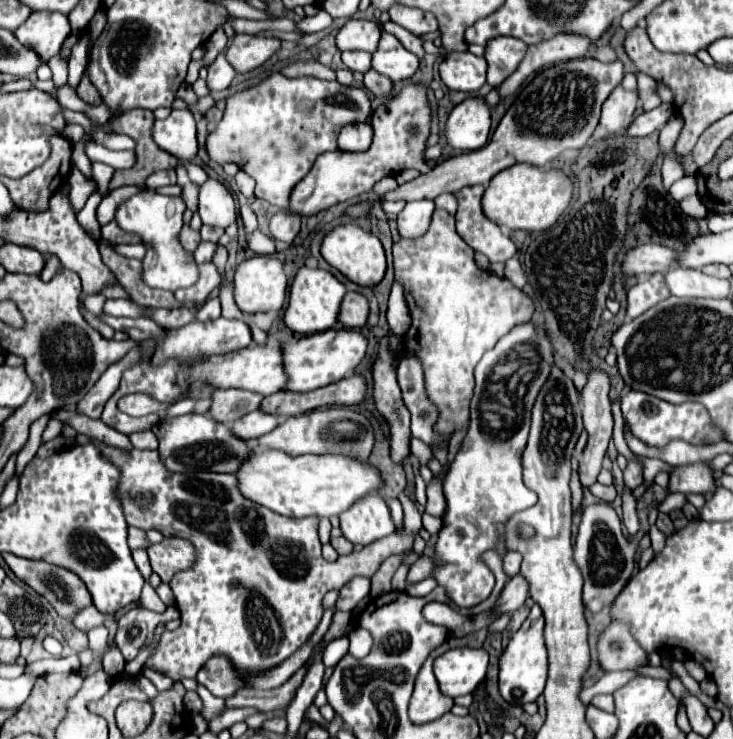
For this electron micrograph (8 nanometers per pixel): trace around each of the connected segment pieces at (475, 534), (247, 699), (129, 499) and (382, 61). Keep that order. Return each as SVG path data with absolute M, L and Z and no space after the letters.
M523 323L487 351L475 369L471 425L443 481L447 511L435 543L437 565L431 573L457 607L473 607L489 597L495 577L483 563L483 553L497 547L497 525L537 503L537 495L521 481L521 453L529 435L531 407L549 377L551 359L551 341L539 337L531 323Z
M301 667L287 683L283 683L277 689L239 689L239 691L235 691L235 695L225 699L225 707L227 709L233 709L233 707L253 707L259 713L269 713L269 711L281 709L295 695L297 687L303 681L305 671L307 671L307 667Z
M99 441L93 443L101 447L101 451L121 469L119 493L127 523L143 531L157 529L167 539L187 539L197 551L193 567L189 567L189 571L179 571L169 583L175 595L175 605L181 613L181 625L175 631L163 633L155 655L147 661L149 667L161 669L175 681L181 677L195 677L203 663L207 663L213 655L225 655L233 663L235 671L239 671L243 677L265 673L277 667L299 647L303 647L307 639L311 639L313 631L321 623L321 601L327 591L341 589L355 575L371 577L387 557L411 551L415 535L421 531L421 513L415 505L415 499L403 489L397 497L405 513L403 527L397 529L393 535L373 541L361 551L353 551L353 555L339 557L331 563L325 561L321 555L317 517L289 519L253 503L251 499L243 499L239 491L239 479L235 475L209 471L173 473L165 467L157 451L133 449L131 453L123 453Z
M383 31L381 33L381 41L379 41L379 49L373 55L373 63L371 69L377 71L379 75L389 77L393 83L409 79L419 67L419 59L407 51L395 35Z

